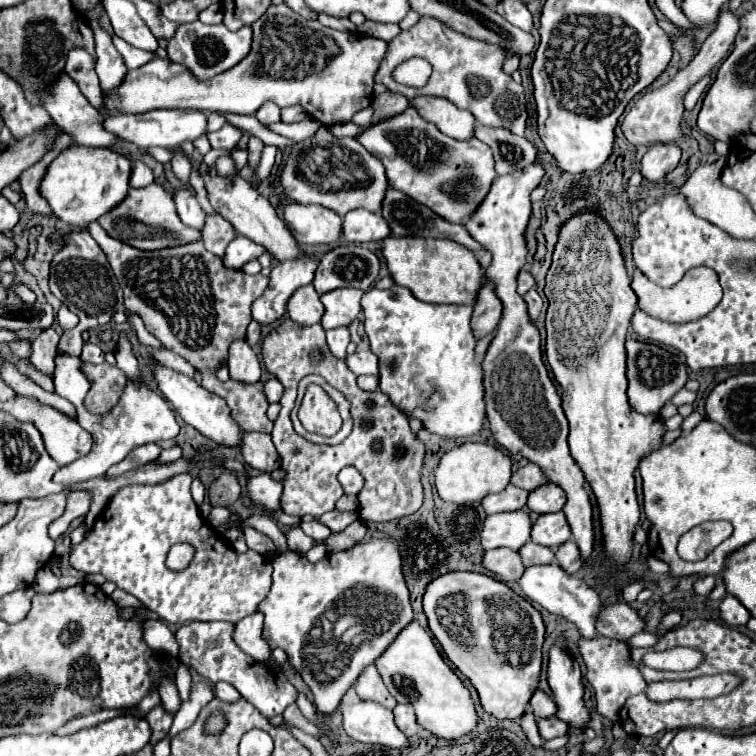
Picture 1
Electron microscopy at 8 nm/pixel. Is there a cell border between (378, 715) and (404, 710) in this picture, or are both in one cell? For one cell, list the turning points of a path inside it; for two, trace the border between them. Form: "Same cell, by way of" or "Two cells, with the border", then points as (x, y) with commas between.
Two cells, with the border (393, 709), (396, 726), (398, 726), (398, 728), (402, 732), (404, 732), (408, 739)

